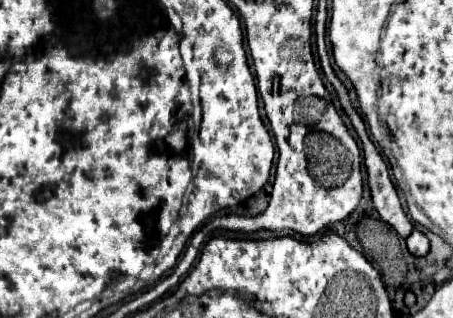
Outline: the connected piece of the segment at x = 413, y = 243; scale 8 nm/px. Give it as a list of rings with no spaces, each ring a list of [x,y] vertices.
[[[414,230],[414,232],[406,238],[406,244],[408,244],[408,250],[410,250],[414,256],[424,256],[424,254],[428,254],[428,250],[430,250],[428,238],[426,238],[422,232],[418,232],[418,230]]]

